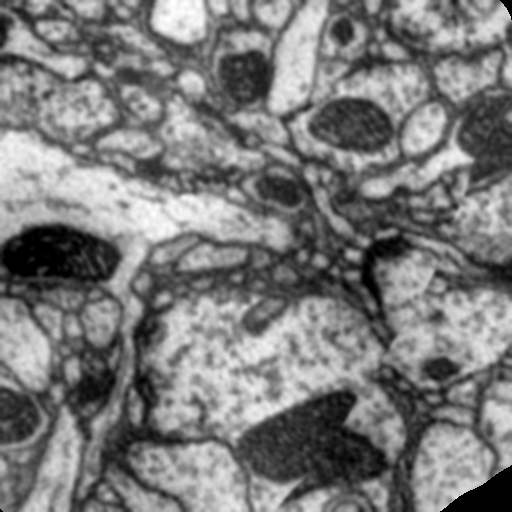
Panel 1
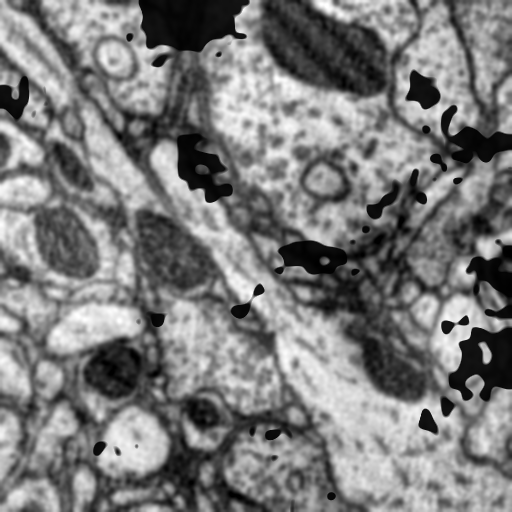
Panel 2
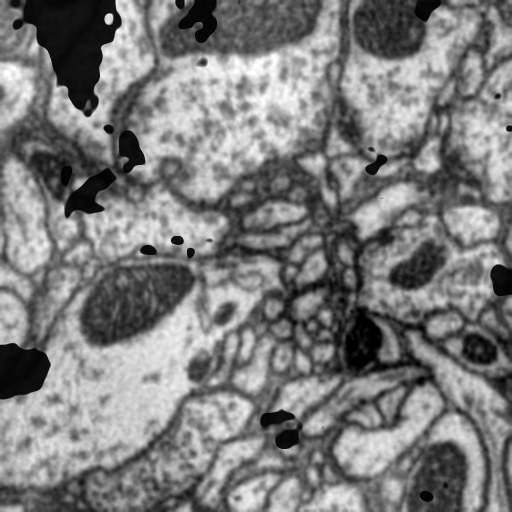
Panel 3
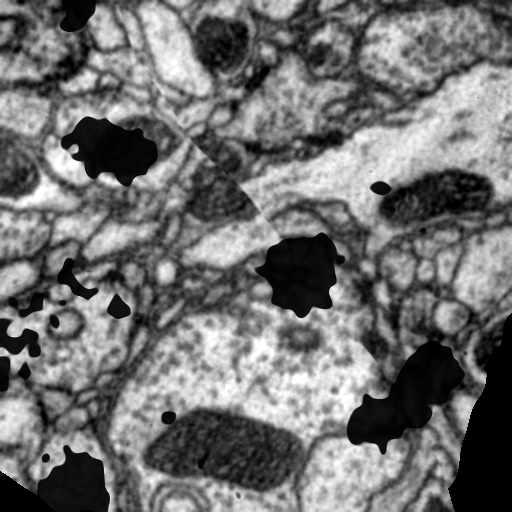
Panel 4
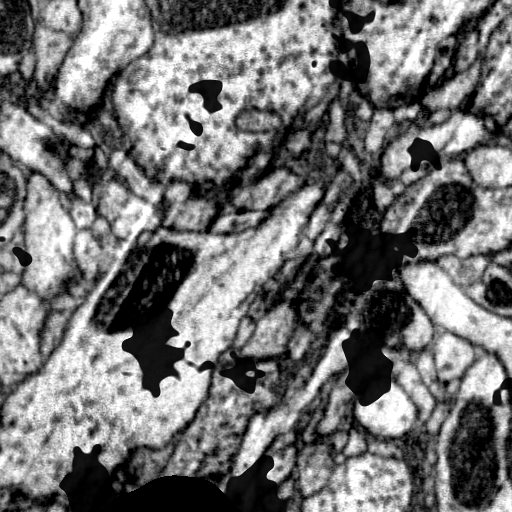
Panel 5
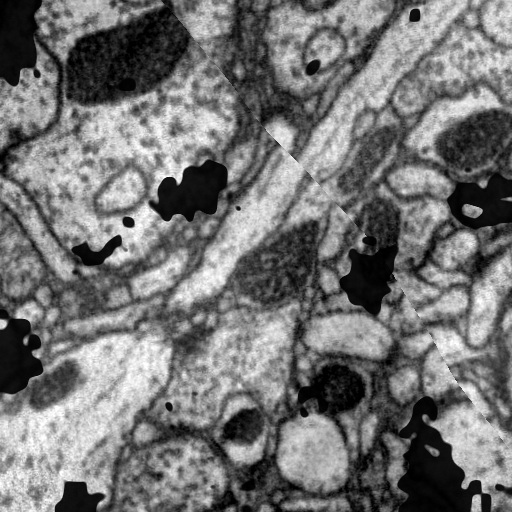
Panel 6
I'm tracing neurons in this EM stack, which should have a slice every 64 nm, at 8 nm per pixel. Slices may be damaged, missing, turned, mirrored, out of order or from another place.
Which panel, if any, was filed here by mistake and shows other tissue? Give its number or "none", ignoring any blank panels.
none

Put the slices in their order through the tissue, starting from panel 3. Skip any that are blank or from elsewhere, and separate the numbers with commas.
3, 5, 1, 4, 2, 6

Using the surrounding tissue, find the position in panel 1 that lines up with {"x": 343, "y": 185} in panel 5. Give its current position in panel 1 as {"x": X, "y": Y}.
{"x": 288, "y": 211}

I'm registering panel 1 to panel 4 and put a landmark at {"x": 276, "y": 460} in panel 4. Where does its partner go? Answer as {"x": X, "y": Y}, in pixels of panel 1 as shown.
{"x": 266, "y": 456}

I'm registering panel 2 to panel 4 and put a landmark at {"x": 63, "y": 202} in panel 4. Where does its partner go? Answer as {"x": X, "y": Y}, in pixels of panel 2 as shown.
{"x": 43, "y": 157}

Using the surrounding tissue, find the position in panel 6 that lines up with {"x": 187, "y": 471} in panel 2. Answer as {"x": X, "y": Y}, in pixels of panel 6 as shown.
{"x": 262, "y": 481}

